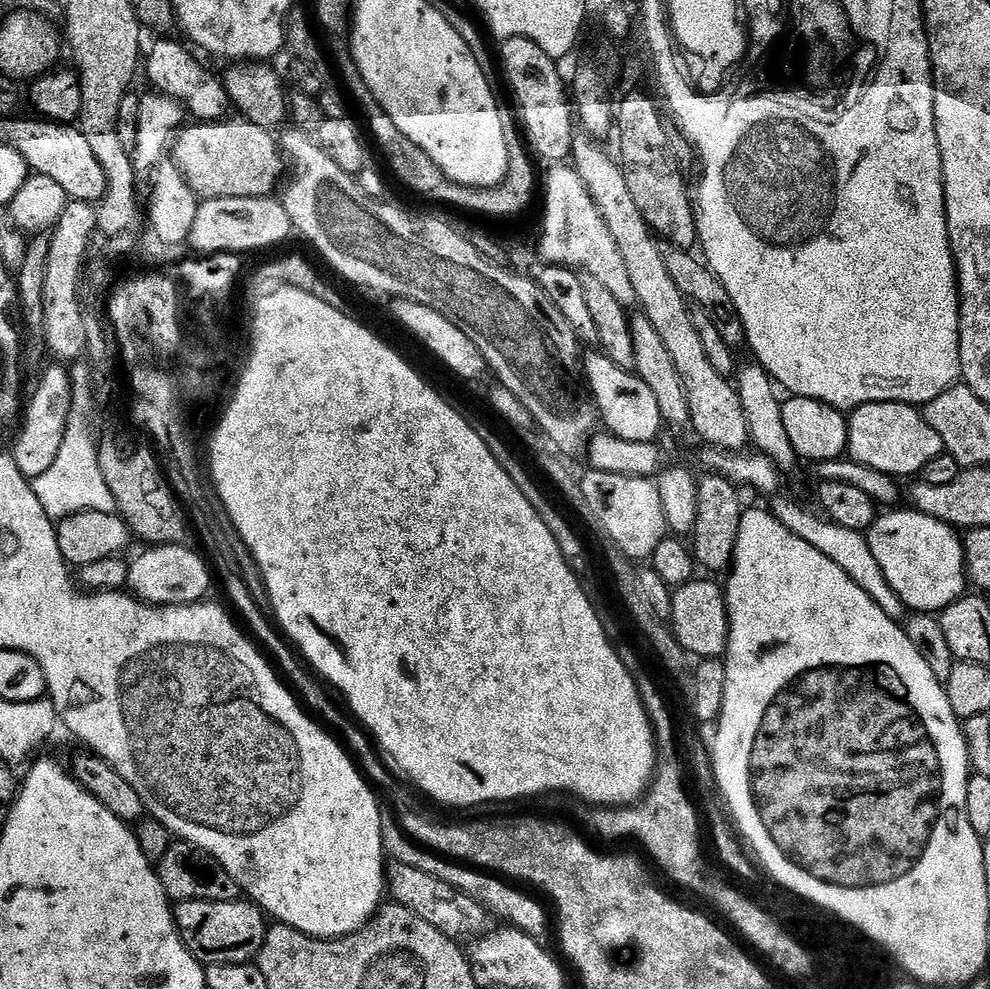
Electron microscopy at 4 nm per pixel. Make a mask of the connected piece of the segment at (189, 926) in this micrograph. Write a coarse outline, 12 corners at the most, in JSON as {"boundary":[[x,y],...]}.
{"boundary":[[247,899],[186,900],[181,943],[201,966],[255,961],[266,916]]}

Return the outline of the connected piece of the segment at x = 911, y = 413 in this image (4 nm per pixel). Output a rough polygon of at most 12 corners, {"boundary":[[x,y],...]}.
{"boundary":[[911,404],[847,417],[850,460],[923,473],[942,445]]}

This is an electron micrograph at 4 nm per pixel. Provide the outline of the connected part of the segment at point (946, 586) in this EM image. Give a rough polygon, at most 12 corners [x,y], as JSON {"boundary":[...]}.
{"boundary":[[915,510],[877,517],[873,563],[913,613],[963,597],[963,543]]}

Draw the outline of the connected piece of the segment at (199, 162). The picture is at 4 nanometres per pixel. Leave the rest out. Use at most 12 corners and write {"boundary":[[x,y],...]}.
{"boundary":[[243,119],[187,125],[173,162],[203,201],[269,197],[284,172]]}

